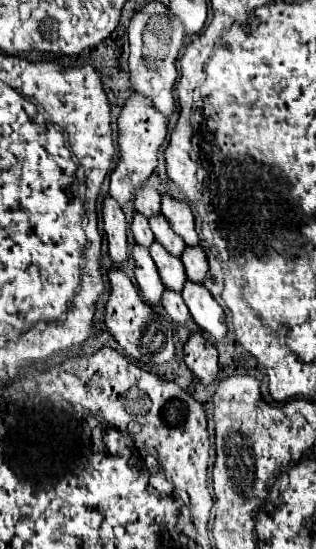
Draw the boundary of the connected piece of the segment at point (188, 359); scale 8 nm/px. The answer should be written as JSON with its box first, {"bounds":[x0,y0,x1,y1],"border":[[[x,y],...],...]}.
{"bounds":[184,332,218,382],"border":[[[192,332],[184,344],[184,362],[186,366],[204,382],[216,380],[218,374],[218,352],[210,340],[202,334]]]}

